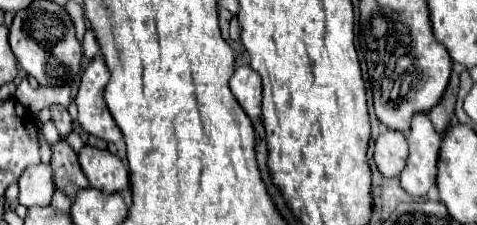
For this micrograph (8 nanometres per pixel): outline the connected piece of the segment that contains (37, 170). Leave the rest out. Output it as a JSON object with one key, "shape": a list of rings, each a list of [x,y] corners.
{"shape":[[[45,164],[29,166],[19,178],[19,204],[27,208],[33,204],[49,204],[53,190],[53,170]]]}

